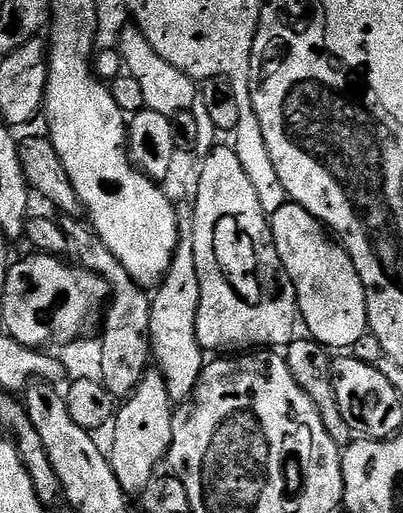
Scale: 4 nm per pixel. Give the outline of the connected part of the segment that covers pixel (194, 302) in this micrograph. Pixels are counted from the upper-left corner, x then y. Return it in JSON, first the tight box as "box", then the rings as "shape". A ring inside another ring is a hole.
{"box":[149,233,206,405],"shape":[[[184,233],[181,234],[178,254],[172,268],[151,296],[149,323],[151,358],[163,375],[166,389],[176,405],[185,403],[191,397],[206,366],[206,352],[201,347],[196,332],[199,304],[200,282],[198,265],[194,261],[194,241],[191,234]]]}

